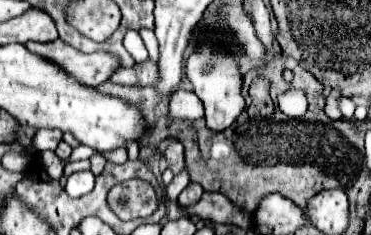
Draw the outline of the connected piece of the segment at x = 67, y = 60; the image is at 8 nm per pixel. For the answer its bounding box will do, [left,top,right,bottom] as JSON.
[25,39,119,87]

